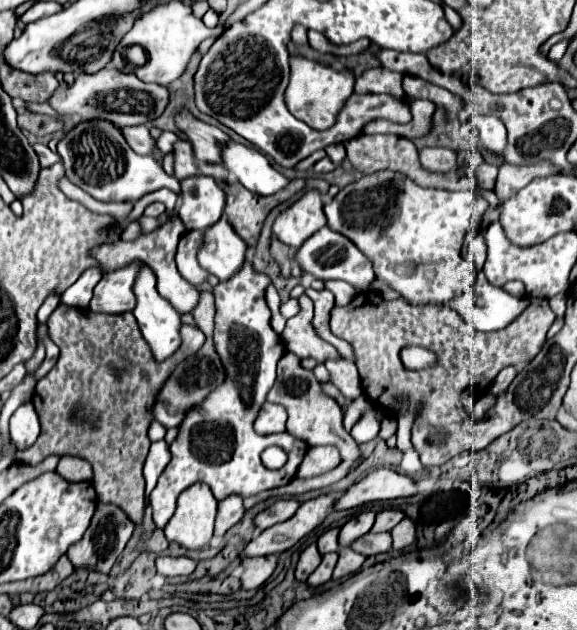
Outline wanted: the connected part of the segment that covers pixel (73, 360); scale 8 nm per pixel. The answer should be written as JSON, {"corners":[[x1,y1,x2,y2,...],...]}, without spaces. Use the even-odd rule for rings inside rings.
{"corners":[[60,304,48,318,48,328,50,328,52,342,60,348,60,358,58,358,56,366,36,384,36,390,32,396,32,404,38,412,40,421,40,436,32,448,28,448,26,452,16,452,16,460,26,462,30,466,36,466,38,462,42,462,48,456,58,456,58,458,76,456,76,458,90,462,94,468,94,488,96,488,98,500,118,506,120,510,126,512,126,516,136,526,140,526,142,518,144,518,144,508,146,508,142,468,144,468,144,460,146,460,150,444,152,444,148,438,148,428,154,422,152,408,156,404,156,398,158,398,162,386,166,384,170,374,176,370,178,362,182,362,184,358,194,354,194,350,198,350,198,346,202,346,206,336,202,330,184,324,180,330,182,332,182,348,172,358,158,364,158,362,154,362,150,348,144,342,132,312,94,314,94,312,82,312,78,308],[114,370,120,372,118,378,114,376],[78,402,84,404,84,410,88,410,88,412,92,410,92,414,98,416,98,430,94,430,82,422,74,422,70,418,70,414,74,414,74,406]]}

